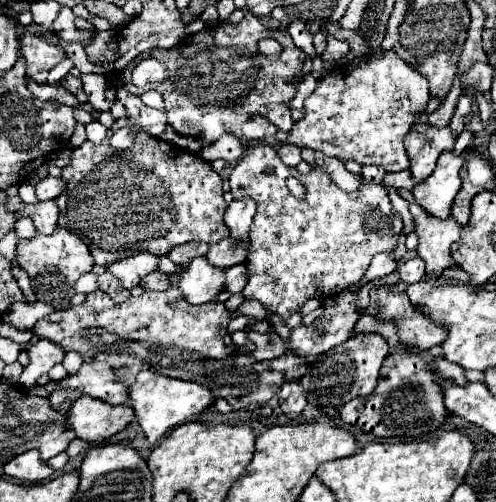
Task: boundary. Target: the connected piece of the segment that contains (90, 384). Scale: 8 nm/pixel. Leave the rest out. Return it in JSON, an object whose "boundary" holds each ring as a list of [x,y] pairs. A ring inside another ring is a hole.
{"boundary":[[[85,362],[79,374],[67,376],[60,384],[65,389],[81,390],[87,396],[105,400],[109,404],[127,402],[127,386],[115,376],[107,362]]]}

